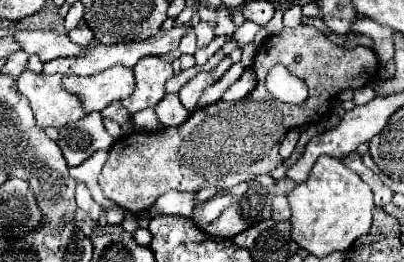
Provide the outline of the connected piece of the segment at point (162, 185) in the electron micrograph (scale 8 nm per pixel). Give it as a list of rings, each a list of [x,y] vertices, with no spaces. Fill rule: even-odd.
[[[298,25],[296,29],[286,27],[278,35],[268,37],[260,45],[252,69],[258,85],[248,97],[244,97],[244,101],[218,101],[194,111],[180,127],[168,127],[164,131],[136,131],[120,137],[112,145],[98,179],[104,195],[130,213],[142,213],[168,189],[200,191],[206,187],[218,187],[224,191],[242,181],[250,181],[256,175],[270,173],[282,165],[278,145],[286,133],[316,123],[326,111],[330,111],[332,99],[338,97],[340,91],[372,83],[378,73],[378,59],[368,47],[342,49],[312,25]],[[276,63],[284,65],[292,75],[300,77],[308,85],[310,97],[302,105],[280,103],[268,93],[264,79]]]

